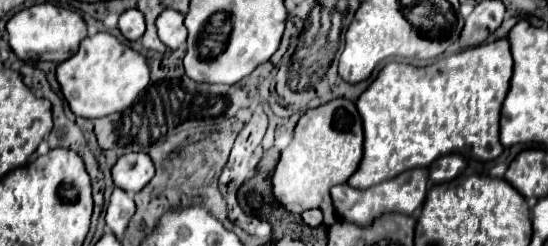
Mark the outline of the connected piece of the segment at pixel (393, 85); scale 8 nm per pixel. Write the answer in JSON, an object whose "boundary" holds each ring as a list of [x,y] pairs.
{"boundary":[[[494,40],[458,54],[438,58],[426,66],[388,62],[370,88],[358,98],[356,106],[364,122],[364,158],[348,184],[366,190],[390,180],[410,168],[430,166],[438,156],[460,154],[464,158],[496,160],[502,154],[500,144],[500,112],[512,78],[512,56],[508,40]]]}

